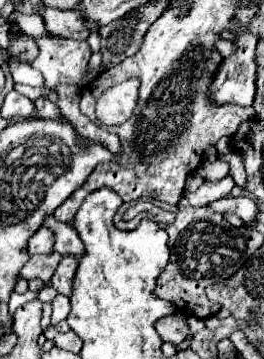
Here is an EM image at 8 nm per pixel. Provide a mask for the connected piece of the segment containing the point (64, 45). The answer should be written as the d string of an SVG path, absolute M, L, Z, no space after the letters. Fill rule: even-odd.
M57 35L37 37L39 55L31 61L35 69L39 69L45 77L47 87L55 85L77 85L87 69L87 61L91 57L87 41L63 39Z

